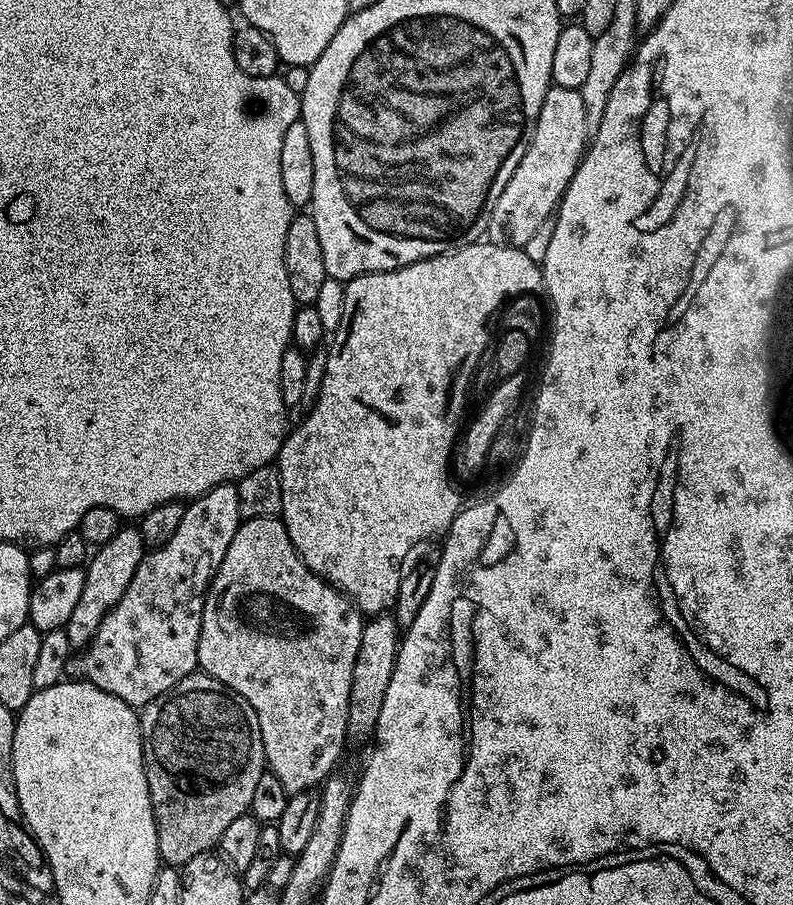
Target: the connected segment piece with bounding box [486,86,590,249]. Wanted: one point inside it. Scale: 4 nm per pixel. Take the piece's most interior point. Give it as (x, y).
(557, 142)

